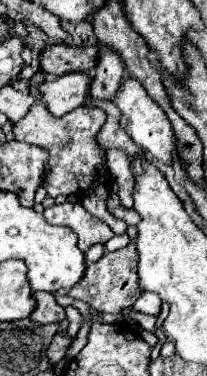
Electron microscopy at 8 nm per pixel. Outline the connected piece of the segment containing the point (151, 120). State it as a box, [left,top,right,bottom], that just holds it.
[116,78,176,164]

